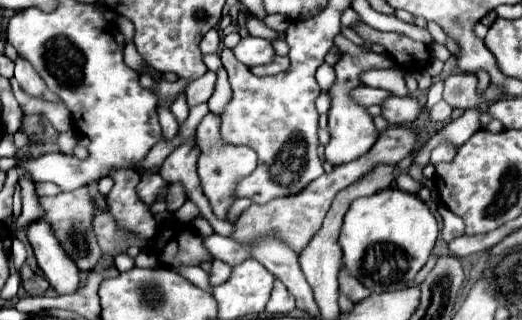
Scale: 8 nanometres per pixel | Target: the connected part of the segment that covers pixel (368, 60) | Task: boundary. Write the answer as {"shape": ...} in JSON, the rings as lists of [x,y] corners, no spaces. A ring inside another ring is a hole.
{"shape":[[[339,34],[335,38],[335,46],[341,50],[341,60],[335,64],[335,82],[333,86],[327,90],[327,94],[331,96],[331,110],[329,110],[329,134],[331,134],[331,140],[329,144],[325,146],[325,158],[333,164],[333,166],[339,166],[339,164],[345,164],[345,162],[351,162],[355,158],[359,158],[361,154],[365,154],[373,142],[379,138],[379,132],[373,124],[373,116],[369,116],[367,108],[357,104],[353,98],[351,98],[351,92],[361,84],[361,74],[371,70],[371,68],[393,68],[395,62],[393,58],[383,52],[383,54],[375,54],[371,50],[367,50],[365,46],[355,46],[353,42],[349,42],[343,34]]]}

